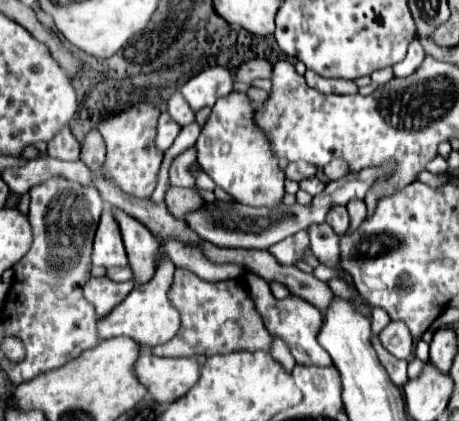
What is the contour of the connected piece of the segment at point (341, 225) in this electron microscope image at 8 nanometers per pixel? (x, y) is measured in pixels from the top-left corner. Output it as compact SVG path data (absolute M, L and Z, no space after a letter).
M336 204L334 208L330 208L330 212L328 212L328 216L326 216L326 222L334 228L334 232L336 232L336 234L340 234L340 236L342 236L342 232L346 232L346 230L348 230L348 226L350 226L346 206Z

